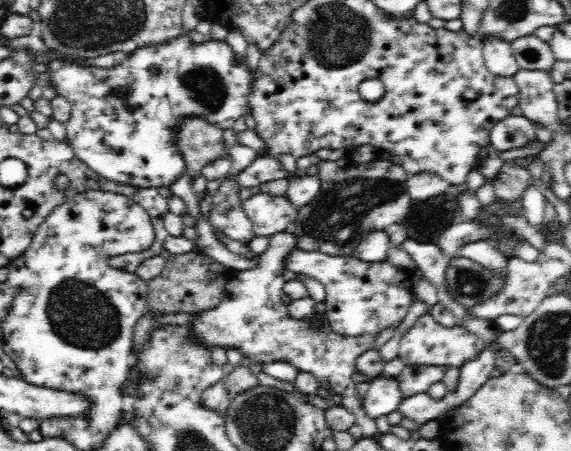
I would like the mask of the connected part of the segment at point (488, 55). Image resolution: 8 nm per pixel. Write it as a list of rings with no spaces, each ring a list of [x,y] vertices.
[[[488,36],[483,39],[483,58],[489,72],[502,77],[513,77],[519,70],[511,43],[500,37]]]

